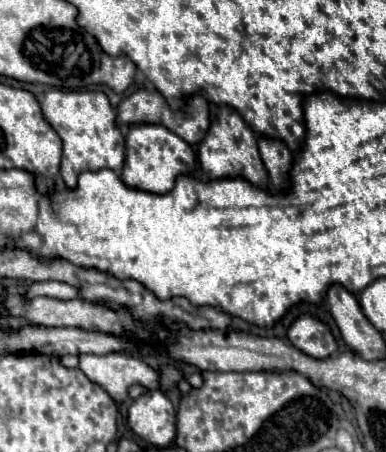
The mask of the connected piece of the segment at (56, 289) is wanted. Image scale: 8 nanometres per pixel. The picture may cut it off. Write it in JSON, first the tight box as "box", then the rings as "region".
{"box":[24,281,78,301],"region":[[[40,281],[40,283],[32,283],[24,295],[26,301],[34,299],[34,297],[54,297],[54,299],[60,299],[60,301],[68,301],[68,299],[74,299],[78,297],[78,289],[72,287],[72,285],[66,285],[66,283],[60,283],[60,281]]]}

